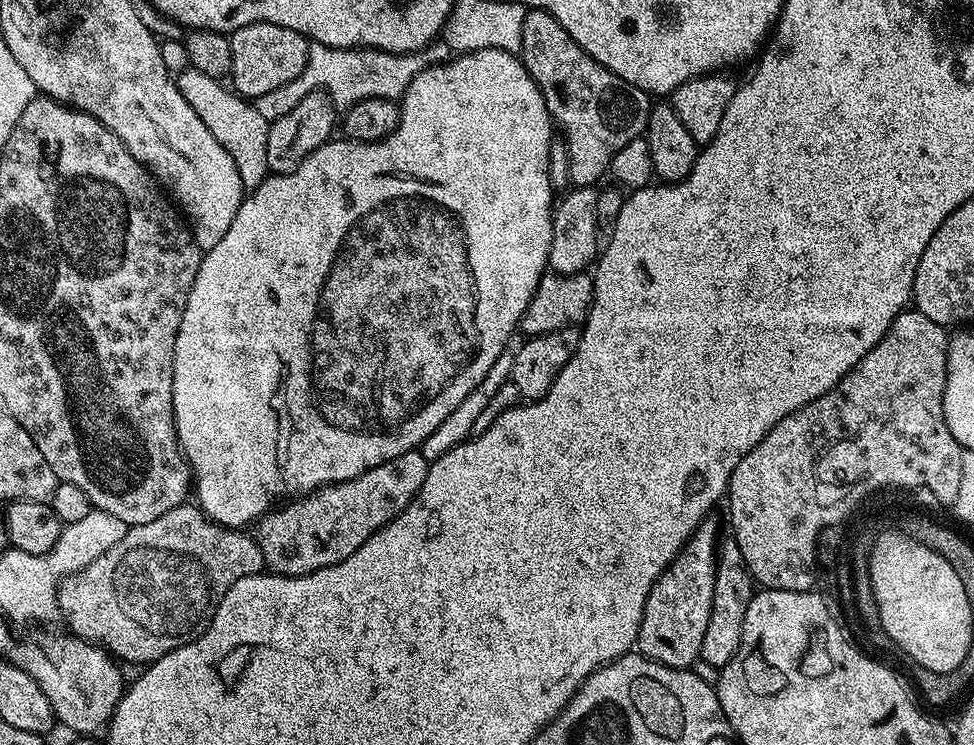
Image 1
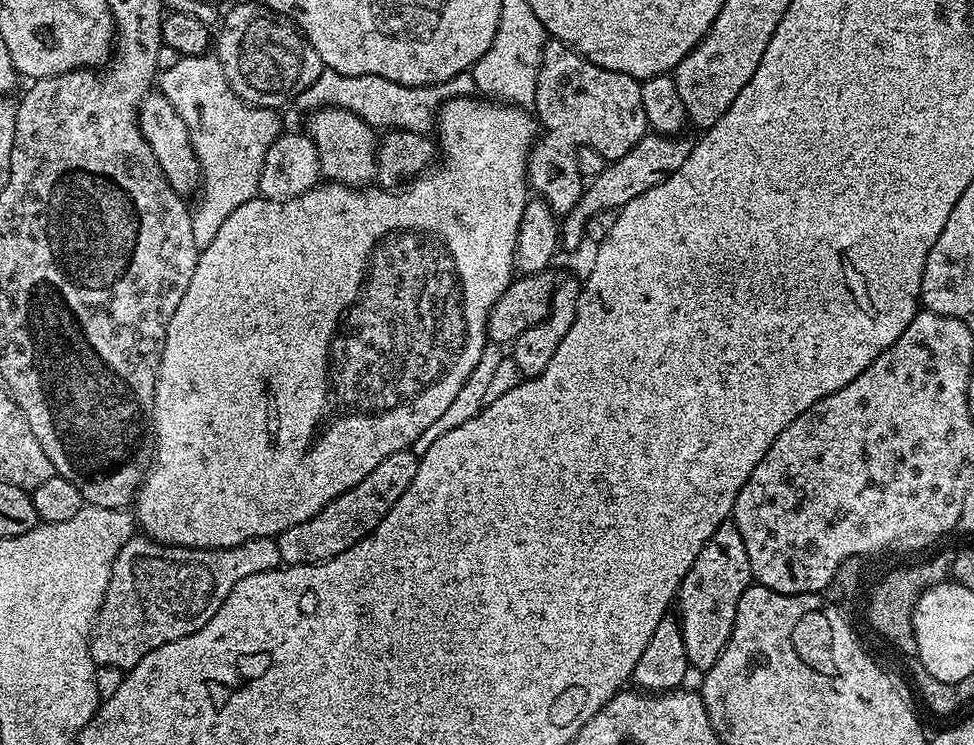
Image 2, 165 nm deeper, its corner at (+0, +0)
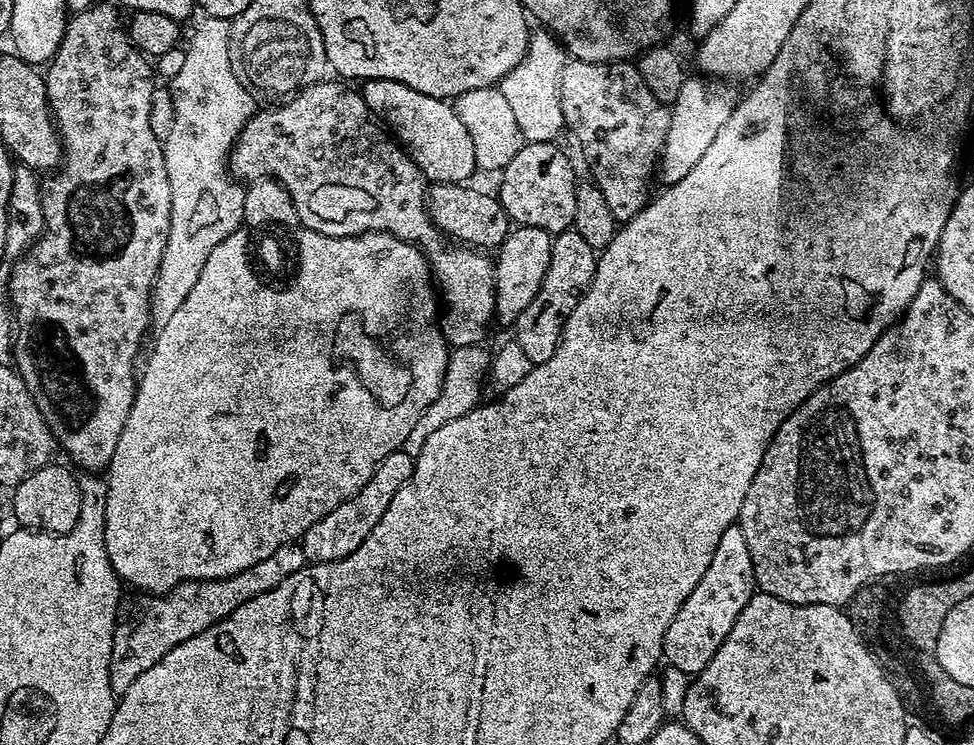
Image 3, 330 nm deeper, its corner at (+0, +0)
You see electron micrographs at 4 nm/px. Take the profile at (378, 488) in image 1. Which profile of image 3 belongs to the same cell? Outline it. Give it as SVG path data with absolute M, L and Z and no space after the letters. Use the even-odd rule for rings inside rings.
M402 450L391 452L389 456L382 458L370 482L366 482L366 486L362 486L362 490L358 490L354 498L342 502L342 506L334 506L334 510L330 510L326 518L318 518L318 522L314 522L314 526L310 526L310 530L306 530L306 534L300 537L298 542L304 551L305 561L321 564L341 560L346 558L346 554L354 554L354 550L358 550L358 546L366 542L366 534L370 534L370 530L378 526L382 514L386 514L386 506L390 506L394 494L398 494L398 490L408 481L415 465L413 456Z

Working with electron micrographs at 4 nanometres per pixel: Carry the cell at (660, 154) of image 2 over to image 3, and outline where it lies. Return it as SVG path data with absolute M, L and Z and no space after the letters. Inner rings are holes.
M695 75L684 79L682 90L678 90L678 98L670 105L670 130L666 130L666 142L658 161L658 180L664 186L682 182L682 178L686 178L686 174L690 174L690 170L694 170L694 166L702 162L702 154L706 154L710 142L718 138L718 133L722 126L726 126L738 103L735 83Z

